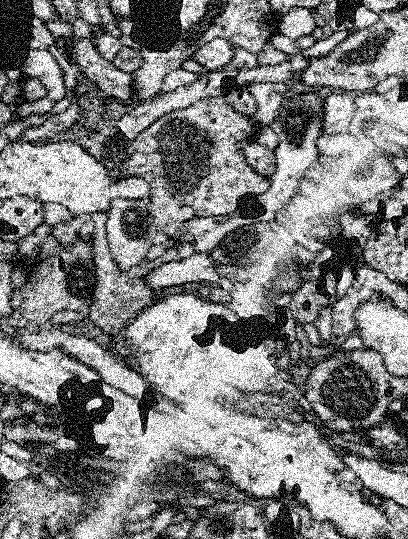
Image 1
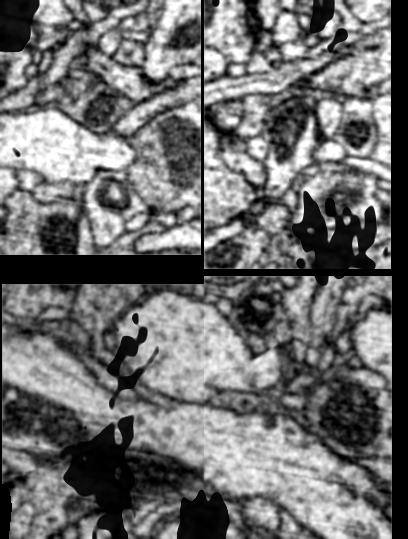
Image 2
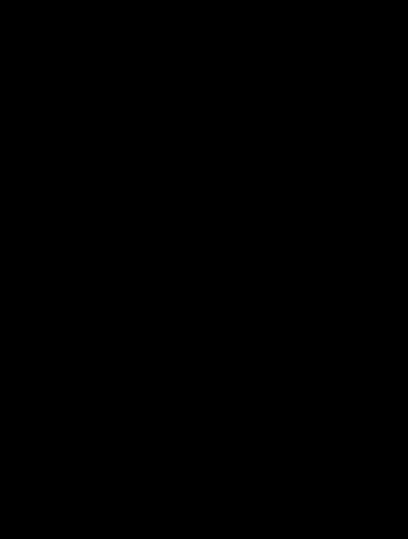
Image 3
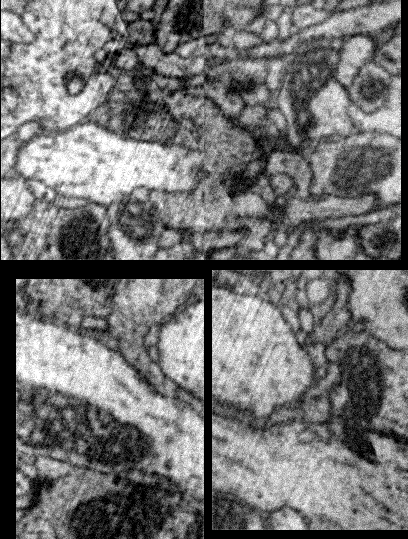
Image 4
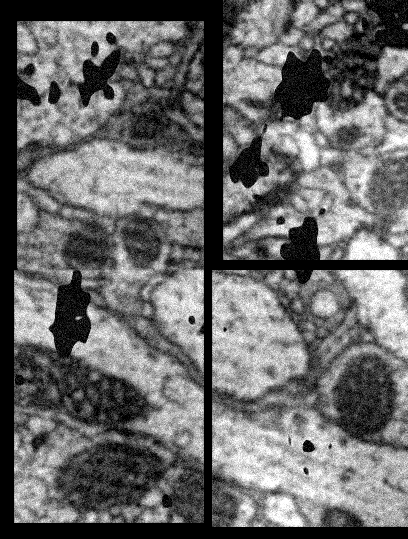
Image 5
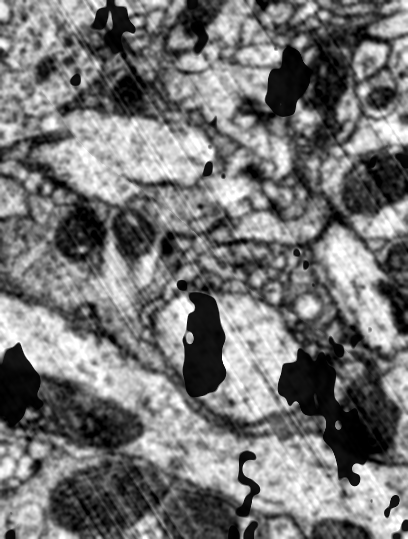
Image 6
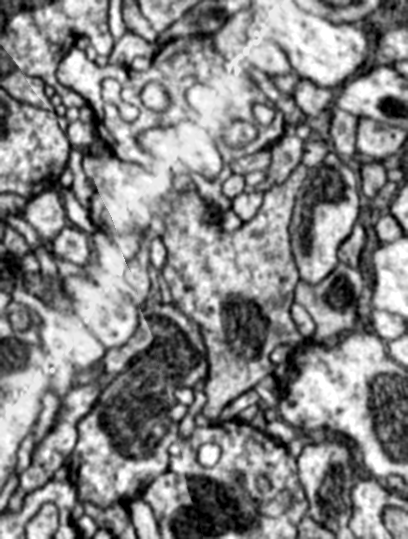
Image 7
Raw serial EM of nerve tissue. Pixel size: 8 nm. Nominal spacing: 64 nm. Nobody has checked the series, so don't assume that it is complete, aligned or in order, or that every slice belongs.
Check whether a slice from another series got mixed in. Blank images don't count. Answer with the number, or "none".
7

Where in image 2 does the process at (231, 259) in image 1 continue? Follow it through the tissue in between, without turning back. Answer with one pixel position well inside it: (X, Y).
(235, 256)

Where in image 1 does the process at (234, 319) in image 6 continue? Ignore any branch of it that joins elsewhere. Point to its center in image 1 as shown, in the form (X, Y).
(188, 350)

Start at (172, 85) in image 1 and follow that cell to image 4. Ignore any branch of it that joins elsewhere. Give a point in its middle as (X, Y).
(199, 47)

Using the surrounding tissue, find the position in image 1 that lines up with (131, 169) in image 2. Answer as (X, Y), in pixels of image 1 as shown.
(151, 201)

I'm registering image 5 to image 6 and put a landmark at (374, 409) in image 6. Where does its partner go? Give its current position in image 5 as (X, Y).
(372, 388)

